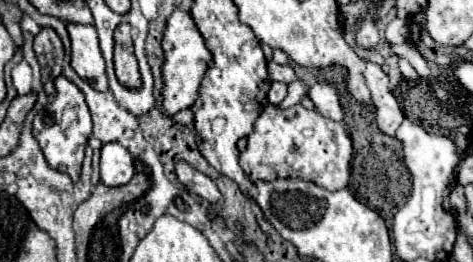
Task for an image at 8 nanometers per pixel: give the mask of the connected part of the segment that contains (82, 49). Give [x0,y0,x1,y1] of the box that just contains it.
[68,25,107,91]

